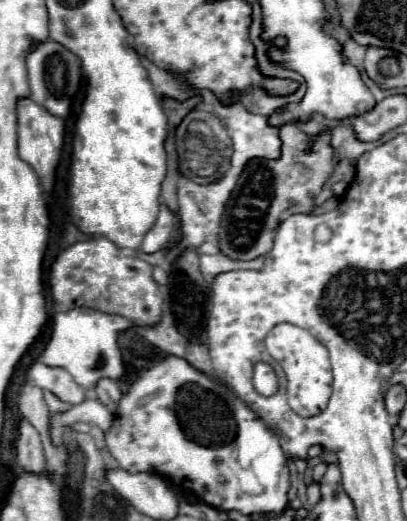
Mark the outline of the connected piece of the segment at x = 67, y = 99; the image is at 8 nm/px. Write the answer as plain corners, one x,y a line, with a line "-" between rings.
45,40
27,54
27,72
29,72
31,98
39,106
47,108
53,116
65,118
71,108
71,98
77,94
79,88
79,78
81,78
79,58
71,50
63,48
63,44
55,40

